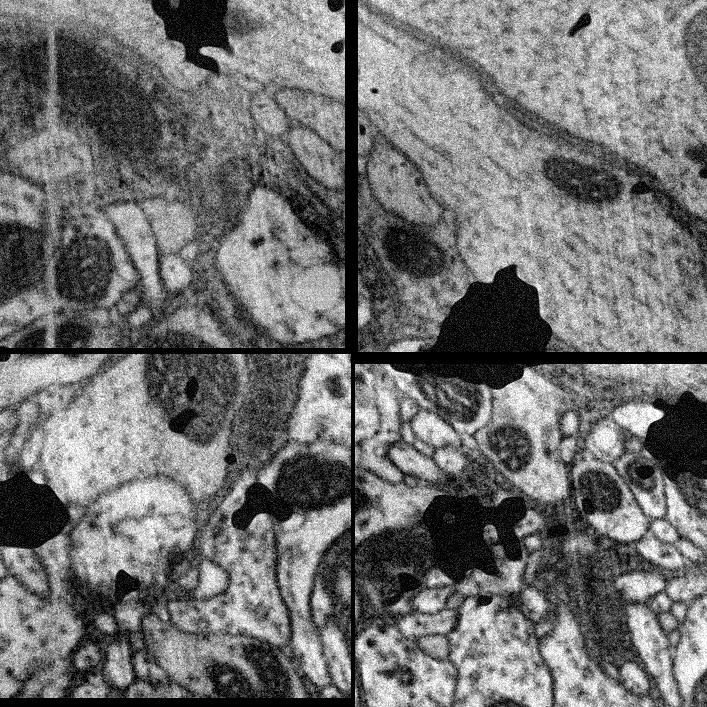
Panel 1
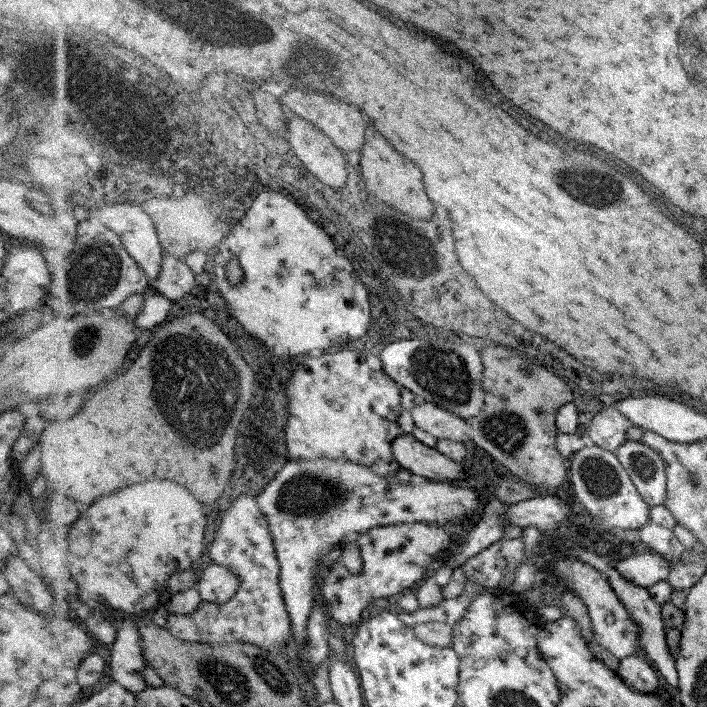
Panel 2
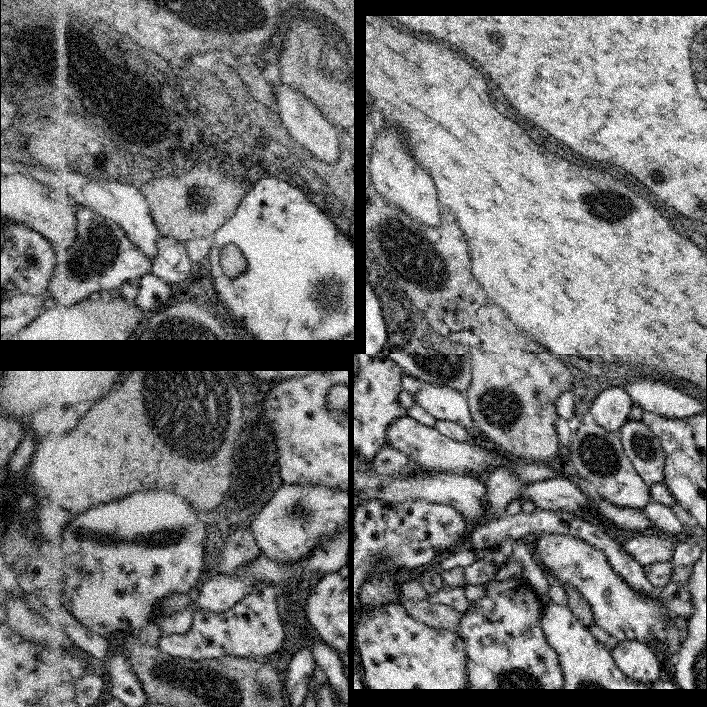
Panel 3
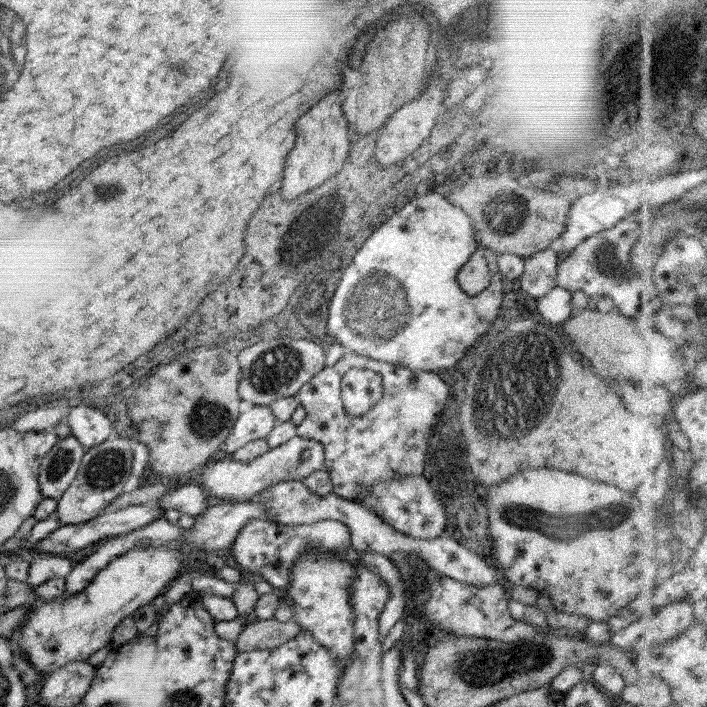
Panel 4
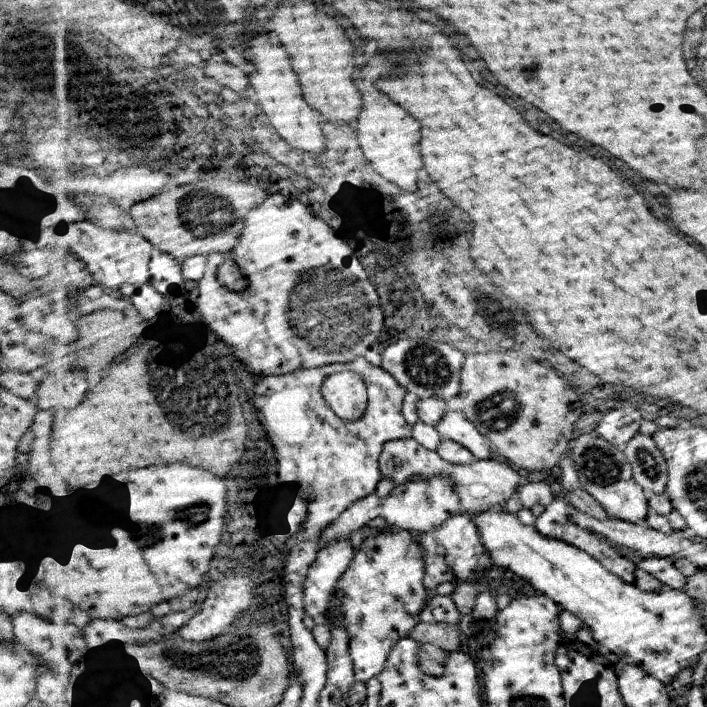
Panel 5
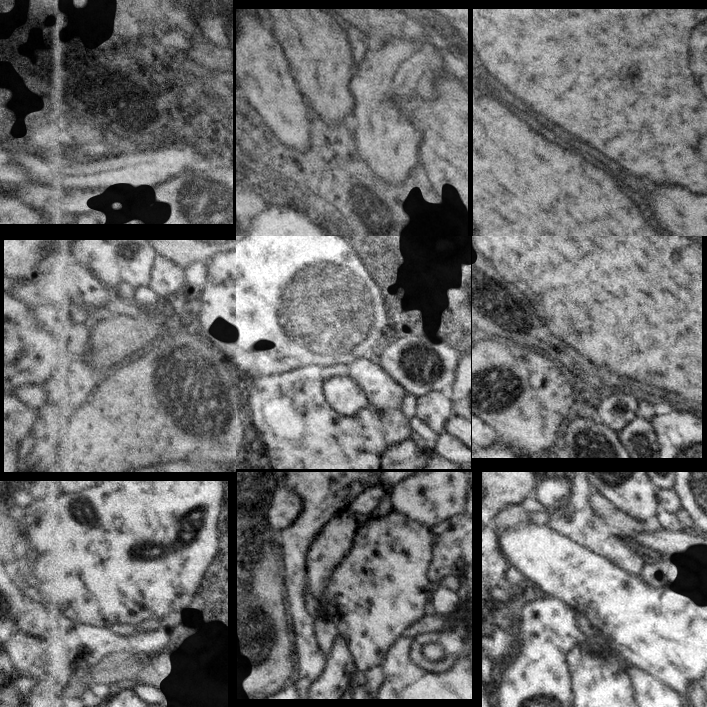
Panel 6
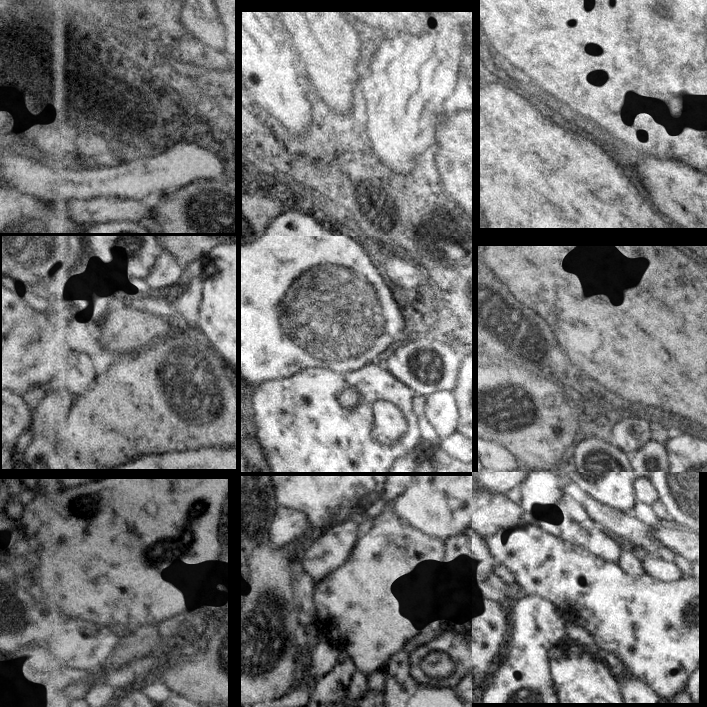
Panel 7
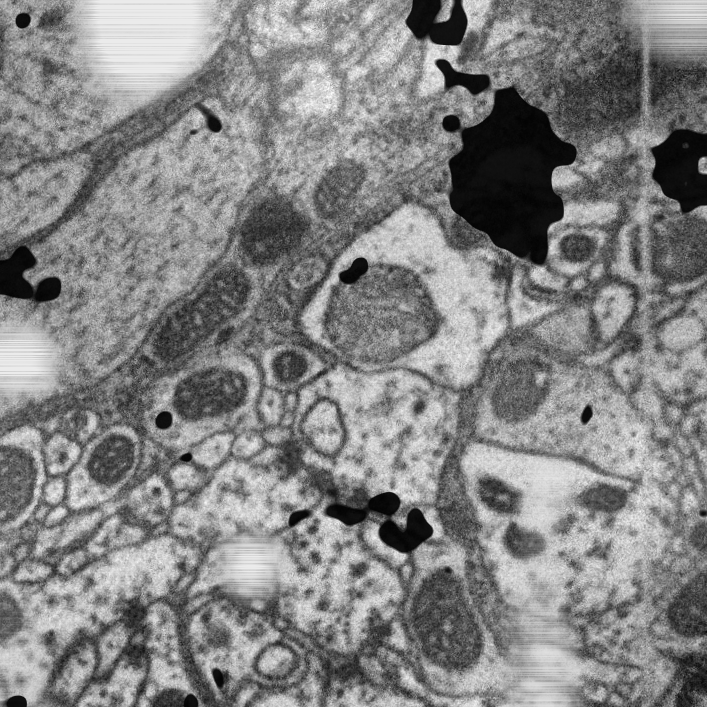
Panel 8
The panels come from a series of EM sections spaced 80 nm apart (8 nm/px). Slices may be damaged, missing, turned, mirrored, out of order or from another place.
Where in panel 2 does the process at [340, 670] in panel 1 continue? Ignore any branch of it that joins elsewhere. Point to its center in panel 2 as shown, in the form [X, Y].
[347, 690]

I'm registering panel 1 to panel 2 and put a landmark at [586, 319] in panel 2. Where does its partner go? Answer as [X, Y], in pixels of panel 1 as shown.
[590, 317]

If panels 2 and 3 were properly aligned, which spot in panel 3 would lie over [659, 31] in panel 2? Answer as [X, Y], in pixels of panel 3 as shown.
[671, 46]

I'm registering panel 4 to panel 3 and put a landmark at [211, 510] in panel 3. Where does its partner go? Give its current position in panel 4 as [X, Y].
[489, 493]

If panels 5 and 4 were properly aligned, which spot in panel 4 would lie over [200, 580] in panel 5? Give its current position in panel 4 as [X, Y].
[506, 580]

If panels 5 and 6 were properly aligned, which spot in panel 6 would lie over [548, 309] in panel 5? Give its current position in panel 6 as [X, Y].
[543, 295]

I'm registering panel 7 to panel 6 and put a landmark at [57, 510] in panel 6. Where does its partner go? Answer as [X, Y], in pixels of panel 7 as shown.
[57, 508]

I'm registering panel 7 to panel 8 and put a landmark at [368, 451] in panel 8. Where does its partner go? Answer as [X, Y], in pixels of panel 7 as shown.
[343, 451]

